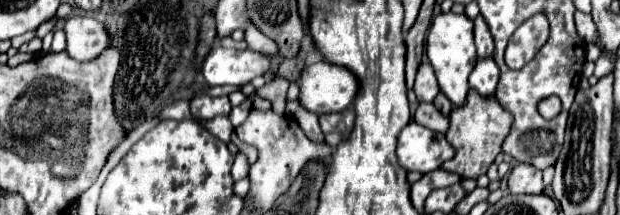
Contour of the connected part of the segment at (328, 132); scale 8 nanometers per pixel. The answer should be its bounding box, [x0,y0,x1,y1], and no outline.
[319,108,355,148]

